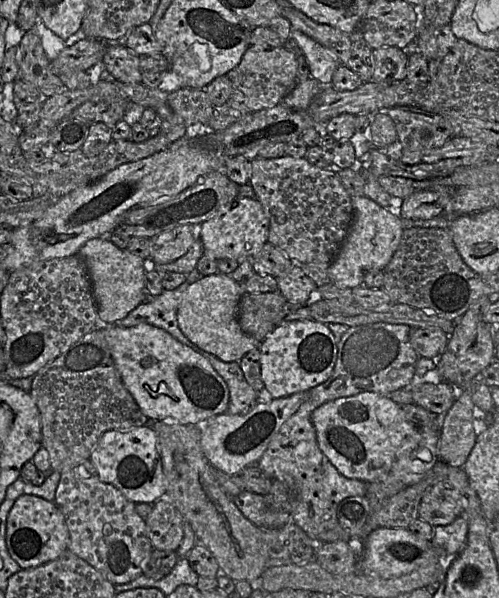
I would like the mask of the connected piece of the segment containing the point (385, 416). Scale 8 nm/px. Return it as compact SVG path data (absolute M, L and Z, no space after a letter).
M371 392L324 403L312 412L311 421L320 450L335 468L345 477L365 483L386 477L407 438L419 431L399 404Z

